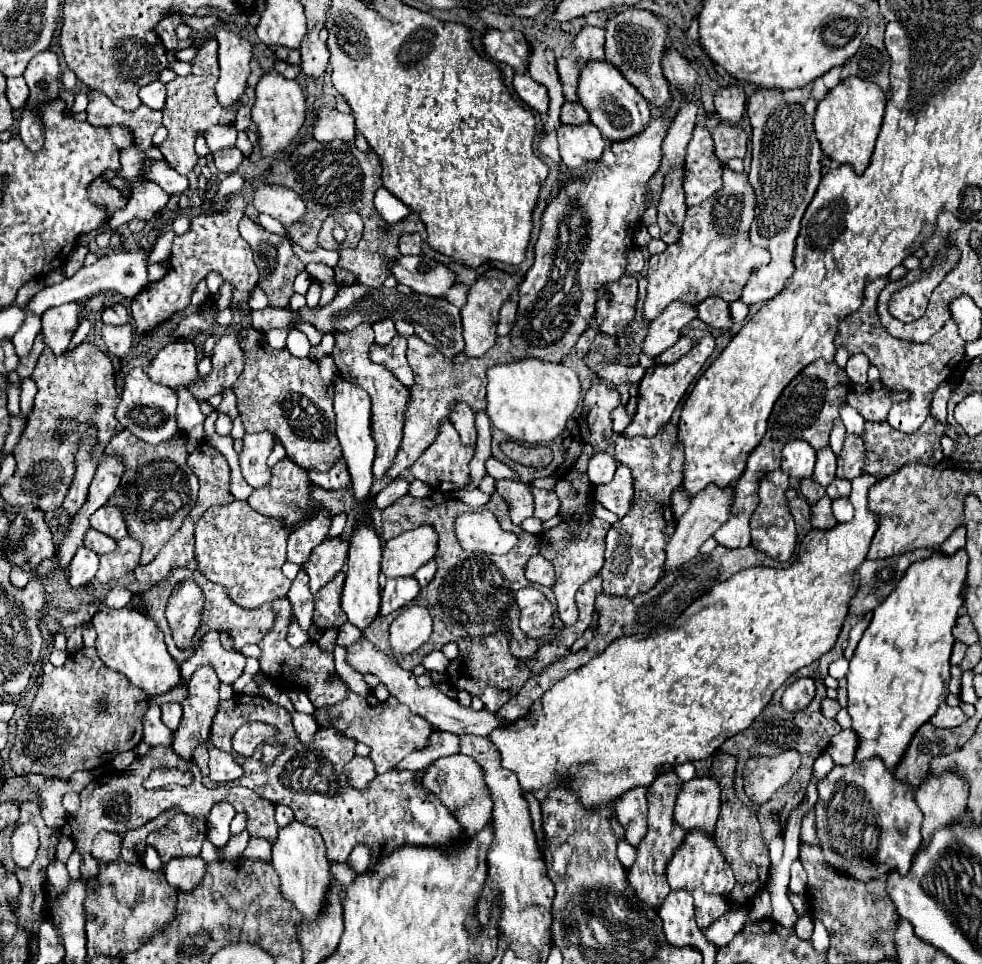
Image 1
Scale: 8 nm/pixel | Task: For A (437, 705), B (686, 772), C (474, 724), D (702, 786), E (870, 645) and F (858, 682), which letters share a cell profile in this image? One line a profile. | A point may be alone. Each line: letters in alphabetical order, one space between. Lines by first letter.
A C
B
D
E F

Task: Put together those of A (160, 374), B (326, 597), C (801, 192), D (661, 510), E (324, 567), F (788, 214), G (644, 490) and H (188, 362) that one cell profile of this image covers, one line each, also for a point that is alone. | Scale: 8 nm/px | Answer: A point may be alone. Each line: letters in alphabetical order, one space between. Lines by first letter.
A H
B
C F
D G
E

